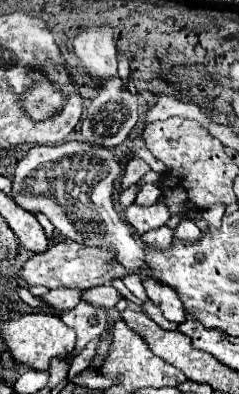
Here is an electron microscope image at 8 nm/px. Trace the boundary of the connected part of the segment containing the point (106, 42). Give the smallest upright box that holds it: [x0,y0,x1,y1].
[74,26,116,82]

